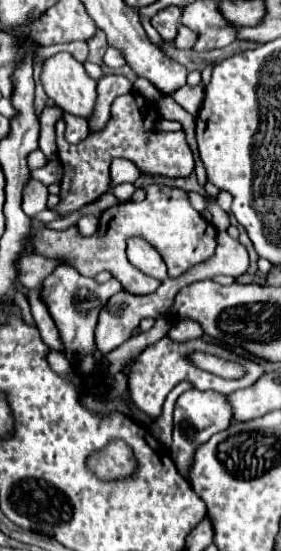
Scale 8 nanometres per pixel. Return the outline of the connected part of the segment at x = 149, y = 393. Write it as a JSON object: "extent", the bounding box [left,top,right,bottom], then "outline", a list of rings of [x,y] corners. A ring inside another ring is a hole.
{"extent":[131,336,262,420],"outline":[[[164,336],[160,342],[154,342],[152,346],[148,346],[148,350],[144,350],[136,358],[134,362],[133,373],[131,376],[133,390],[131,390],[131,398],[136,403],[136,406],[140,410],[144,410],[148,414],[148,418],[156,420],[160,414],[162,414],[162,404],[168,396],[168,392],[180,384],[182,380],[188,380],[192,382],[192,386],[196,390],[214,390],[214,392],[220,392],[220,394],[232,394],[240,388],[246,388],[246,386],[252,386],[260,376],[262,376],[262,366],[256,364],[256,362],[250,362],[250,360],[244,360],[236,354],[230,354],[228,350],[220,348],[220,346],[214,346],[214,344],[208,344],[206,340],[192,340],[192,342],[186,342],[186,344],[178,344],[178,342],[172,342],[168,336]],[[192,350],[206,350],[206,354],[218,354],[220,358],[228,358],[232,362],[240,362],[244,366],[244,378],[240,380],[228,380],[228,378],[220,378],[216,374],[208,374],[206,370],[200,370],[198,366],[192,366],[192,362],[188,362],[188,354]]]}

